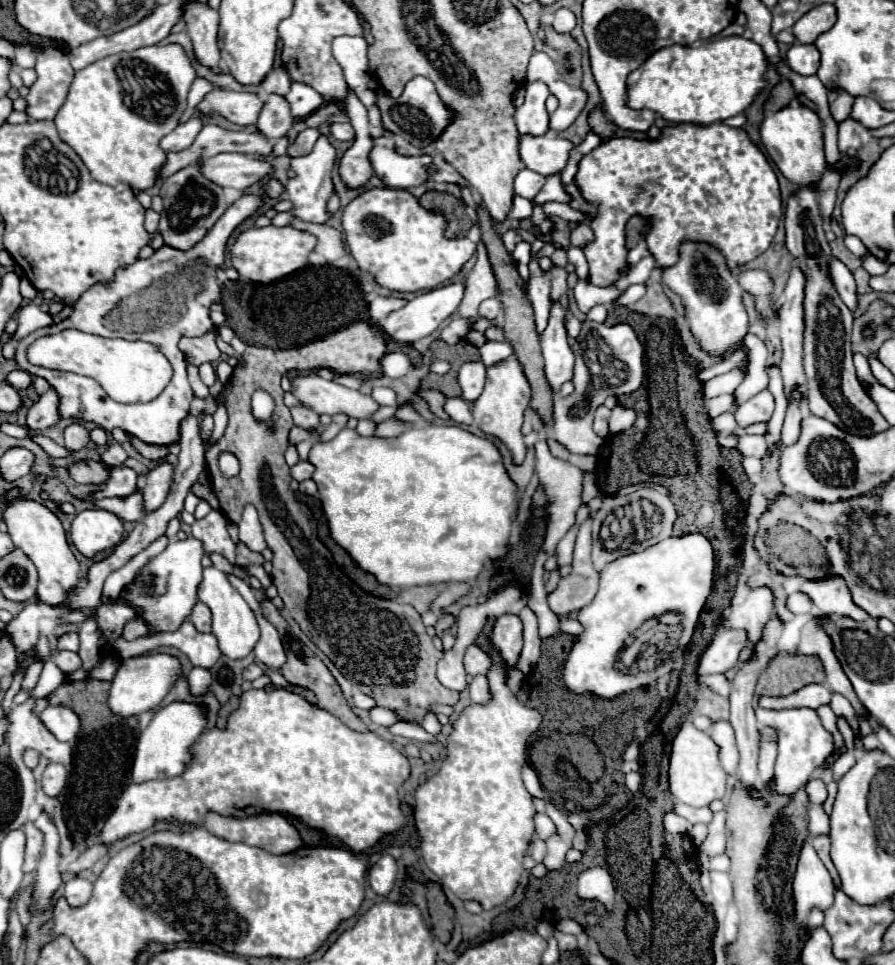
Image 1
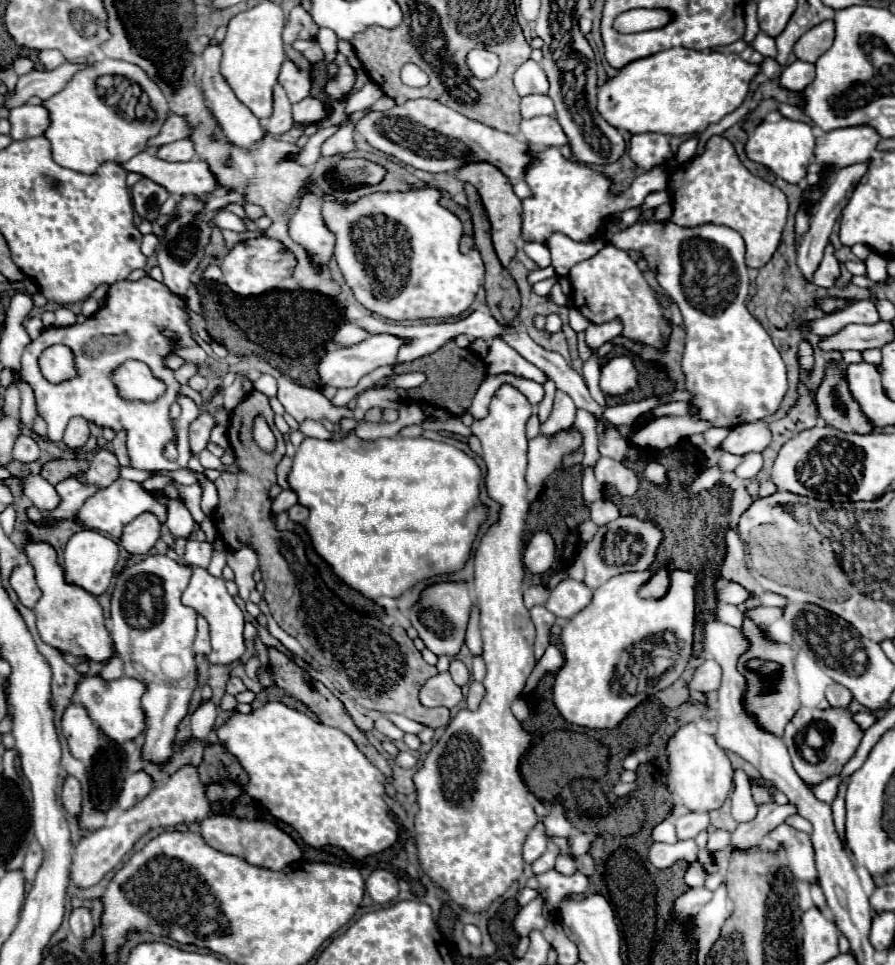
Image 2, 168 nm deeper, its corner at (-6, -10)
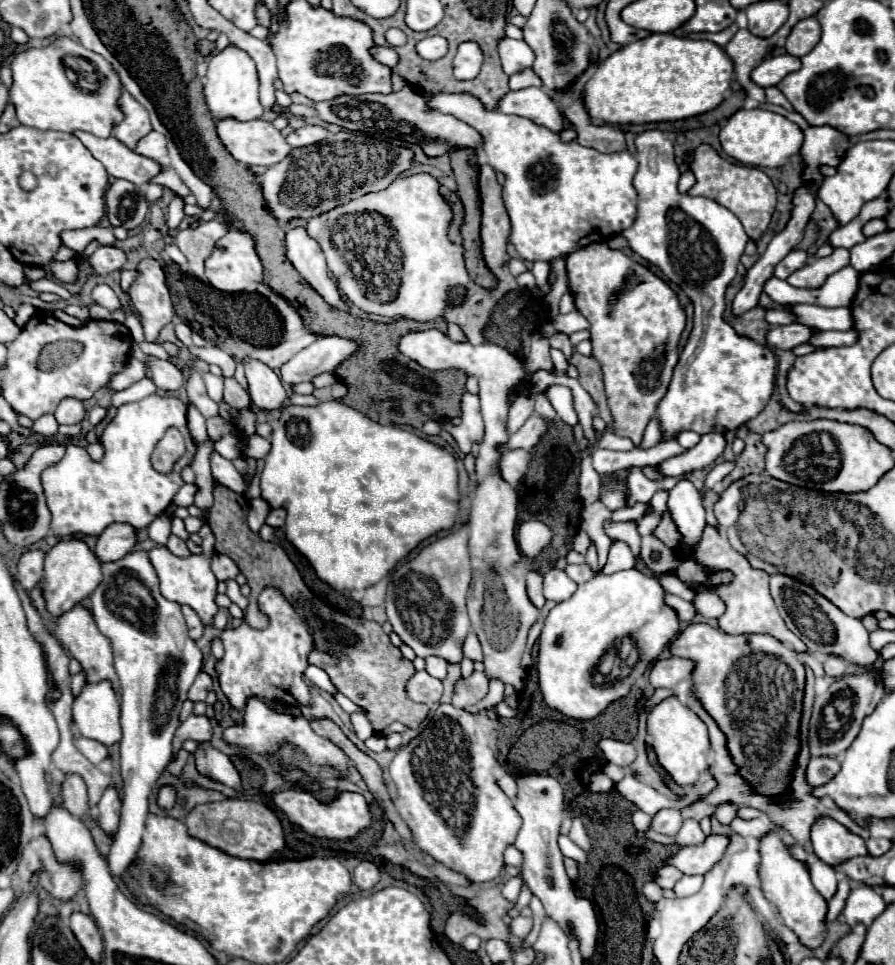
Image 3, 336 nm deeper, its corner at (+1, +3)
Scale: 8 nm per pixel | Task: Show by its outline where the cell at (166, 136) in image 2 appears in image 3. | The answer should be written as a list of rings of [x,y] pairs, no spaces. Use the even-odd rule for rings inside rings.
[[[122,90],[118,106],[120,106],[120,110],[124,110],[124,122],[118,122],[112,128],[112,136],[118,138],[130,150],[134,150],[136,142],[152,130],[148,112],[126,90]]]

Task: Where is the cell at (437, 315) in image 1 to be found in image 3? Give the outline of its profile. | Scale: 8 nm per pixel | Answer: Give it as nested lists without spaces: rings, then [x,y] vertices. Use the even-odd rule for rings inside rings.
[[[338,336],[318,338],[308,348],[300,350],[292,360],[280,366],[280,378],[284,384],[308,382],[322,372],[336,370],[344,360],[360,350],[354,340],[344,340]]]

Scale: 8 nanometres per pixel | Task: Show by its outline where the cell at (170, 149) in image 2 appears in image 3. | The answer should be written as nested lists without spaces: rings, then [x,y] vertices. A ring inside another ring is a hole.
[[[148,132],[144,138],[140,138],[140,142],[134,148],[136,154],[152,158],[160,164],[164,164],[168,160],[168,152],[166,152],[166,138],[158,132]]]

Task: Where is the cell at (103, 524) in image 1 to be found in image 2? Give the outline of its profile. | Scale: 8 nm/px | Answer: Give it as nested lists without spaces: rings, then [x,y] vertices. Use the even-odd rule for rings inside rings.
[[[81,529],[79,533],[75,533],[63,553],[63,569],[65,569],[65,579],[69,583],[75,583],[83,589],[87,589],[91,595],[101,595],[109,589],[111,581],[113,581],[113,571],[115,571],[115,563],[119,557],[119,543],[113,541],[111,537],[103,535],[101,531],[91,531],[91,529]]]

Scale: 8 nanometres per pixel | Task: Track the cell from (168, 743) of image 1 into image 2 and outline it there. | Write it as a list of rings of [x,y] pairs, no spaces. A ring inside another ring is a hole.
[[[135,771],[131,773],[125,783],[123,783],[123,789],[119,793],[119,807],[121,809],[129,809],[133,807],[135,803],[139,803],[147,793],[151,793],[151,789],[155,787],[155,781],[153,777],[147,773],[147,771]]]

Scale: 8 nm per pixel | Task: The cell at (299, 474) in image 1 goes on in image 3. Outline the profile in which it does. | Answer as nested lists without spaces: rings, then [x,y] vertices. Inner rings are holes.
[[[262,498],[252,500],[250,502],[250,512],[248,512],[248,528],[258,534],[258,530],[262,528],[268,512],[270,512],[270,506]]]

